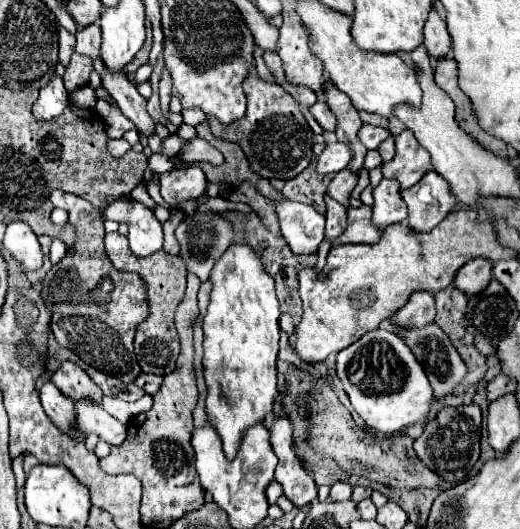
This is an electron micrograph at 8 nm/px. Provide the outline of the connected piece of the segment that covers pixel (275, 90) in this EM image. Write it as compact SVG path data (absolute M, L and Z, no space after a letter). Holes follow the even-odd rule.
M252 68L252 72L248 72L248 76L244 78L244 94L248 102L258 102L258 106L250 106L246 110L246 116L234 120L232 124L220 124L215 117L207 117L214 136L218 136L218 130L222 130L224 132L222 138L236 140L242 146L244 154L248 156L250 168L264 178L290 180L298 176L312 162L314 156L312 154L314 134L308 122L304 120L298 102L288 92L284 92L284 88L262 80L256 68ZM272 162L274 162L274 170L272 170Z

